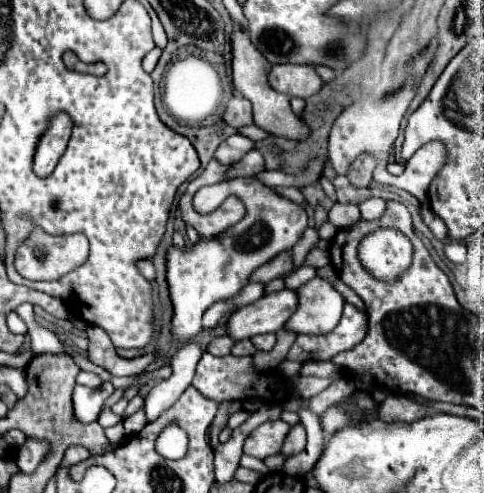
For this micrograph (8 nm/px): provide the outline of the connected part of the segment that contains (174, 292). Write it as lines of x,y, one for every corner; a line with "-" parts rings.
234,178
202,187
193,197
193,206
214,207
228,196
238,196
246,206
246,216
238,224
220,236
200,236
192,246
170,246
166,250
166,282
172,302
172,340
178,344
192,340
200,332
202,314
214,302
236,296
238,290
248,284
248,276
258,266
296,246
306,230
306,210
300,204
274,194
256,178

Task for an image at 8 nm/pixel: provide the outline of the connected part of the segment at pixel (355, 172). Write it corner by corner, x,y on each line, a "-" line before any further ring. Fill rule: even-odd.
362,154
352,162
352,168
348,172
348,178
354,186
370,186
372,182
372,172
378,166
378,160
374,160
374,156
370,154

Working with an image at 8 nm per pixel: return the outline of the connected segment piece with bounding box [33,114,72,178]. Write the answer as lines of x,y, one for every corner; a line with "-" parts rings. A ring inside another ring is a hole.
58,114
46,134
40,138
38,150
36,150
33,160
33,170
41,178
49,176
60,156
66,150
66,144
70,140
72,132
72,120
66,114

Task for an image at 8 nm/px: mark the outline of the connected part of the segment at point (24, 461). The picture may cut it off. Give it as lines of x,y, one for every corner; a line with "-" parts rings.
28,438
16,454
16,466
18,466
20,474
34,472
38,468
38,464
48,456
48,452
52,452
52,444
48,440

